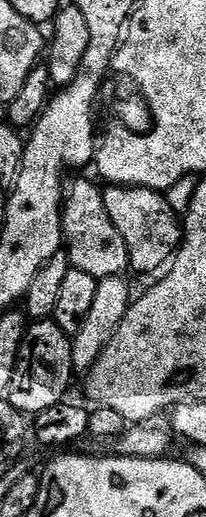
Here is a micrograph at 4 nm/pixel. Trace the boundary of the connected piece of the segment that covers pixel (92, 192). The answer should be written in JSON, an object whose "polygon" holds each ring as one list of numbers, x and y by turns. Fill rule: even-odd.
{"polygon":[[76,180,67,185,62,209,62,230,63,247,69,265,78,270,86,270,86,274,94,274,94,278,101,281,111,276,124,276,130,265,126,242,122,242,122,234,118,234,118,226,110,222,110,214,106,214,104,193,101,185,96,184,91,184,88,180]]}

